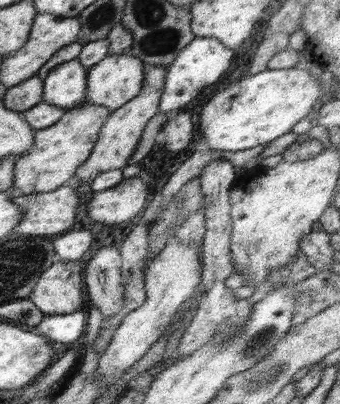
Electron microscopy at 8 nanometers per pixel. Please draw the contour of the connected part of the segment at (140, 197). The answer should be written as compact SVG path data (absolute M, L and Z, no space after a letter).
M139 176L123 178L121 183L105 191L93 192L87 203L87 217L115 225L140 215L149 203L149 185Z

